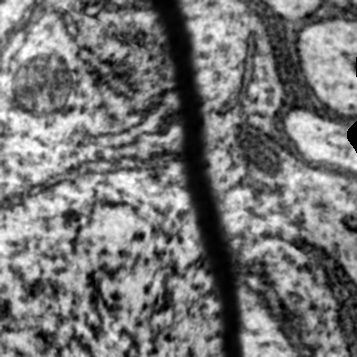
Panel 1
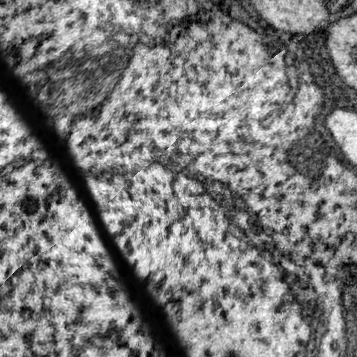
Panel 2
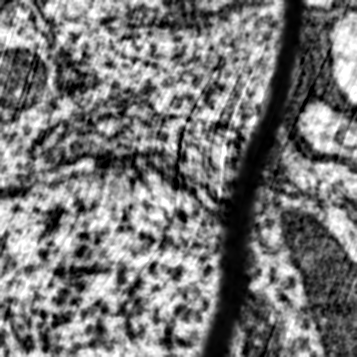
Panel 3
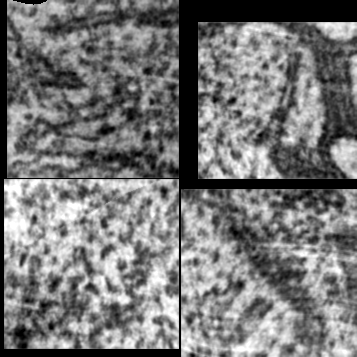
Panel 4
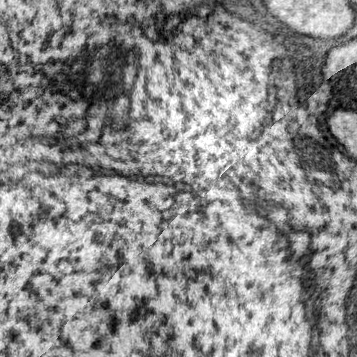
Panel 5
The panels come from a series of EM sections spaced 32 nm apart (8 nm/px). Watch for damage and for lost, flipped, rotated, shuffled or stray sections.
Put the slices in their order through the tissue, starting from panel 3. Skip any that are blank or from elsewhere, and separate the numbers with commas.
3, 4, 1, 5, 2

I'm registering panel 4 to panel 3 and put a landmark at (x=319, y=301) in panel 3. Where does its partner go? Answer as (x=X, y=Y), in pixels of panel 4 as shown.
(x=356, y=295)

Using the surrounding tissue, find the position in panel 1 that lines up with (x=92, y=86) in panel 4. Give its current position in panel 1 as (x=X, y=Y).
(x=139, y=96)

